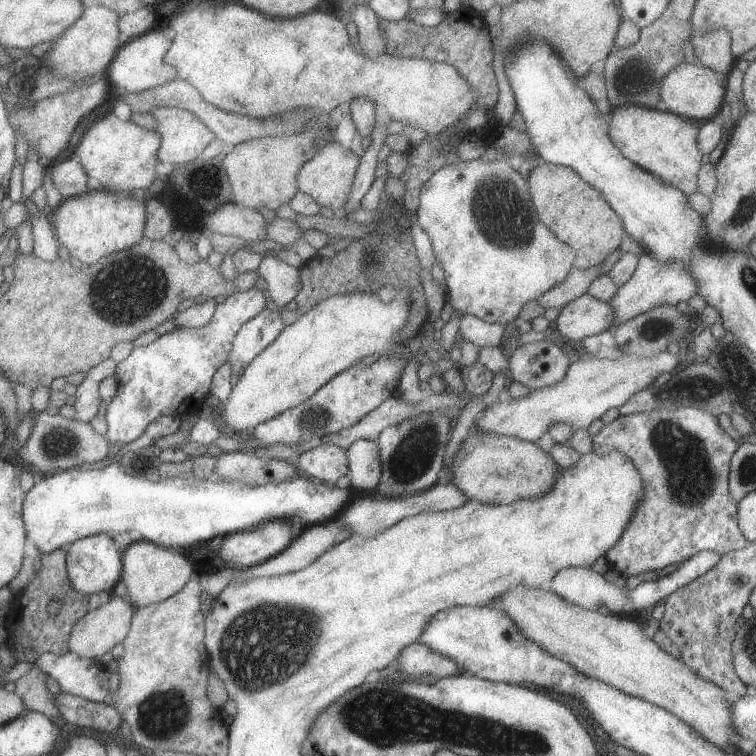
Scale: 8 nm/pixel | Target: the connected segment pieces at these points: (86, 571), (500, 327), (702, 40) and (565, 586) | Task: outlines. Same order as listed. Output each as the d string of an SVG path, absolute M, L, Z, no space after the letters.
M98 534L70 546L69 550L69 574L72 584L78 592L88 596L99 592L113 593L118 584L123 582L125 576L125 552L122 550L110 534Z
M462 313L457 334L465 342L471 342L480 348L484 346L498 347L505 330L506 325L504 324L498 324L498 322L488 324L472 314Z
M726 28L706 34L695 33L691 38L698 65L706 66L720 76L728 76L735 57L731 50L731 36Z
M591 568L561 569L549 583L547 590L558 594L567 602L592 611L600 611L606 607L614 614L620 614L631 608L628 589L608 583L604 576Z

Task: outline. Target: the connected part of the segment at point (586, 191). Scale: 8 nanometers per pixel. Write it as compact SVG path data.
M539 162L527 182L540 220L577 253L573 268L588 270L602 265L622 244L627 235L622 218L596 188L587 184L572 168Z

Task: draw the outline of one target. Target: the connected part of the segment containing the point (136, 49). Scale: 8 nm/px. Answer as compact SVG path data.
M152 30L146 35L125 42L117 60L111 65L107 76L114 86L126 88L129 92L140 93L165 86L180 78L178 68L166 61L170 48L174 46L174 37L170 31Z

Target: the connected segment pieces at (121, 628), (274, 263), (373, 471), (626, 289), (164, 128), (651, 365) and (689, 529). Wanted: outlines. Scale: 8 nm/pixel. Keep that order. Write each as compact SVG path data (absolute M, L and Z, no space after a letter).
M112 594L111 601L107 605L94 609L76 624L71 641L71 651L89 658L106 658L118 644L124 643L124 640L128 638L133 630L136 614L137 609L132 601L126 603L126 600L118 594Z
M268 253L259 271L268 283L272 305L284 309L292 300L297 301L304 288L301 267L294 268L275 253Z
M360 439L348 450L352 486L362 492L377 491L382 475L382 464L376 441Z
M641 254L634 275L629 282L618 288L618 294L609 304L614 308L614 323L620 324L660 306L676 306L679 302L688 302L697 292L698 282L690 274L690 266L686 268L682 262L660 264L654 256Z
M160 106L152 110L158 122L158 132L164 138L160 152L162 163L174 166L200 158L216 140L217 134L201 118L182 108Z
M668 350L643 358L634 354L624 354L615 360L598 359L585 354L581 360L574 362L568 368L564 380L547 388L531 390L530 396L512 402L496 403L485 409L476 419L473 427L480 432L494 432L516 436L527 442L540 440L544 432L548 432L550 424L564 422L574 429L589 428L590 424L598 422L604 412L612 408L620 408L634 396L636 392L654 385L660 374L675 373L679 367L678 354Z
M700 408L652 410L628 416L618 416L593 437L593 452L606 454L618 448L638 468L644 482L644 498L621 540L605 553L610 568L618 570L626 579L648 571L661 570L670 564L681 564L704 550L726 552L742 550L749 541L742 535L738 521L737 503L729 488L731 459L738 450L736 441L723 430L717 417Z

